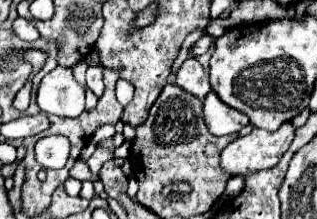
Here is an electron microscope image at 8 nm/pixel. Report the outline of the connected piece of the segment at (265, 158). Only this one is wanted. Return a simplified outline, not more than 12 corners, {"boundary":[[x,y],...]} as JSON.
{"boundary":[[295,126],[253,128],[221,152],[233,176],[273,168],[293,142]]}

